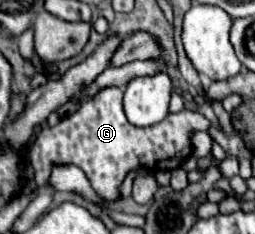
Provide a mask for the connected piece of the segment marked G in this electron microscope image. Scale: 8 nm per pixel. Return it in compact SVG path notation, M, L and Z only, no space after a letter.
M106 87L94 97L80 95L78 109L60 119L54 127L44 127L30 149L30 163L36 173L36 181L50 175L52 165L72 163L78 165L90 179L94 191L104 199L118 199L118 187L124 175L134 167L144 167L148 171L172 171L178 169L192 153L192 135L196 131L206 131L210 119L192 109L180 113L168 113L164 121L152 127L134 127L128 123L122 109L122 89Z

